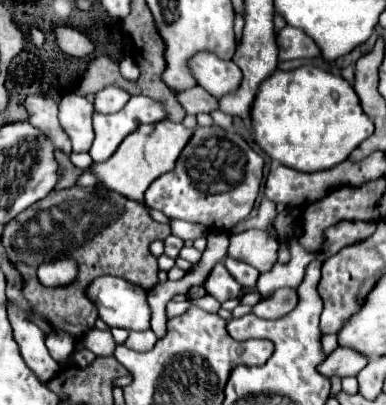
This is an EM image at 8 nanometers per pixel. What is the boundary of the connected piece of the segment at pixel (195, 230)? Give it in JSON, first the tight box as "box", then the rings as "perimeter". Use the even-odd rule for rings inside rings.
{"box":[172,220,208,240],"perimeter":[[[172,220],[172,234],[182,238],[182,240],[196,240],[202,236],[208,236],[208,228],[202,224],[192,224],[192,222],[184,222],[184,220]]]}

